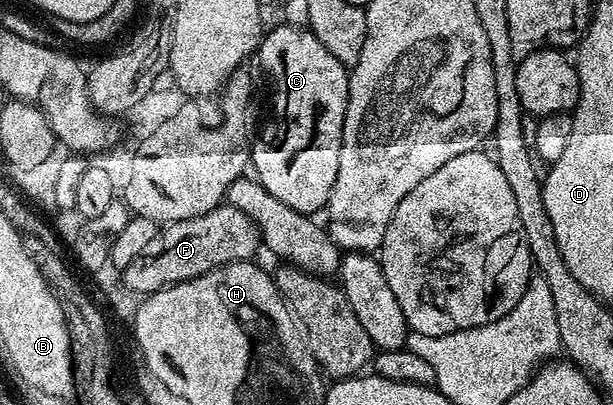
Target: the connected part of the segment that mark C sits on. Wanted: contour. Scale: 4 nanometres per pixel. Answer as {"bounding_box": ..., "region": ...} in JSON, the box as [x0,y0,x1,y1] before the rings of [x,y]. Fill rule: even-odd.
{"bounding_box":[250,26,350,216],"region":[[[279,26],[274,28],[273,31],[271,28],[261,38],[258,48],[260,67],[268,74],[268,79],[272,82],[272,108],[269,109],[268,116],[265,117],[264,124],[260,127],[260,132],[257,135],[255,132],[254,138],[251,140],[250,167],[254,172],[255,178],[259,179],[261,185],[266,189],[266,193],[274,193],[274,197],[278,197],[278,201],[283,201],[286,205],[290,205],[290,209],[298,209],[298,213],[315,216],[317,214],[316,211],[323,212],[327,208],[328,198],[334,189],[334,181],[338,181],[338,157],[342,153],[342,129],[344,128],[344,114],[348,104],[348,77],[350,71],[349,68],[340,64],[338,57],[333,57],[326,50],[326,45],[322,45],[322,41],[318,41],[318,37],[314,37],[312,31],[303,27]]]}

